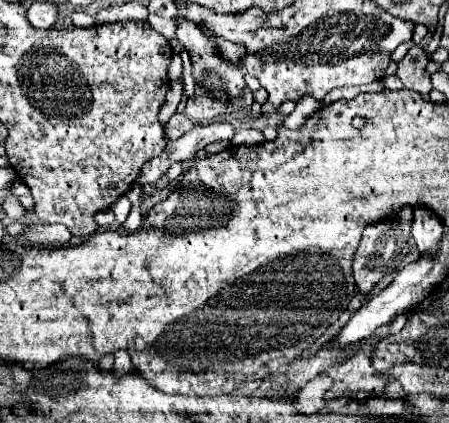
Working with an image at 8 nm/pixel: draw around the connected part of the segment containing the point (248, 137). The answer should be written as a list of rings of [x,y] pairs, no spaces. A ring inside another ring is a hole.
[[[243,129],[243,131],[237,131],[235,137],[231,139],[233,145],[257,145],[257,143],[263,143],[265,137],[261,131],[255,131],[255,129]]]

